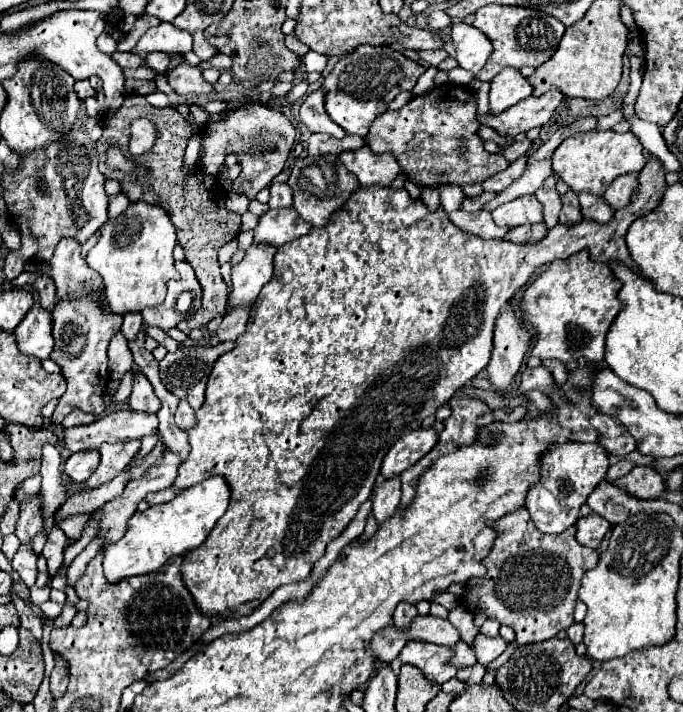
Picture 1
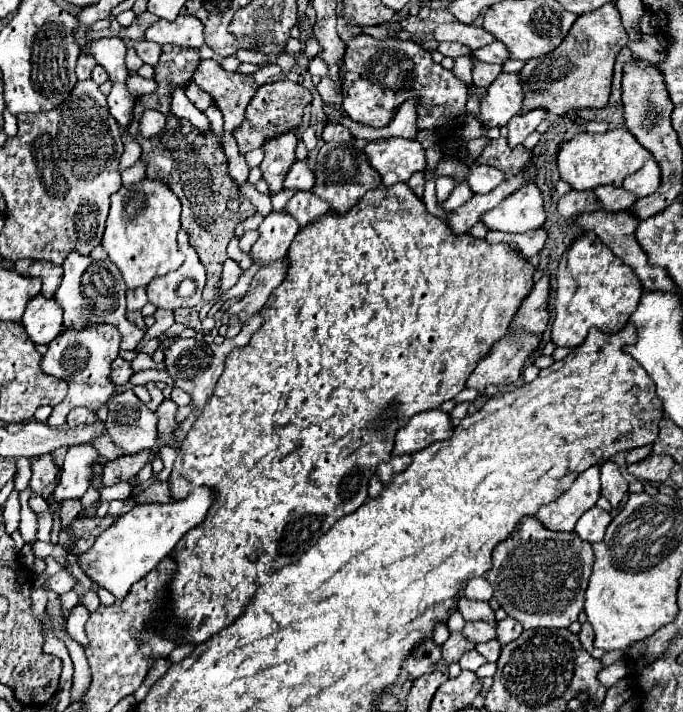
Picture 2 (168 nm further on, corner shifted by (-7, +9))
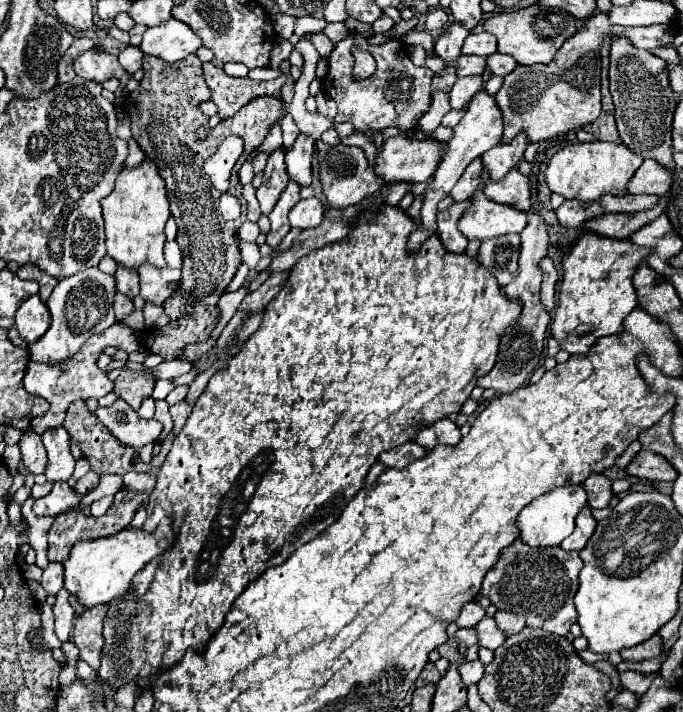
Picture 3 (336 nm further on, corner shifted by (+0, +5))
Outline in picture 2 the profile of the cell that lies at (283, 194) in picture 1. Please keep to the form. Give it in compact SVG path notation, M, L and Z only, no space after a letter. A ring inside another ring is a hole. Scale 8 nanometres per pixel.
M296 161L286 175L284 189L298 189L310 191L314 187L314 171L308 167L306 161Z

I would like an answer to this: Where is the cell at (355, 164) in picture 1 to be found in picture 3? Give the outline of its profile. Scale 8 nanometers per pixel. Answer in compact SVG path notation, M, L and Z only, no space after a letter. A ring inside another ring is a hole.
M391 137L375 155L375 175L383 183L427 181L441 161L441 149L431 141Z

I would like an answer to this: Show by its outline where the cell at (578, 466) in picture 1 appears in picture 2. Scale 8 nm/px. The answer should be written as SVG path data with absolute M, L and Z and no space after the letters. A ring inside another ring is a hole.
M594 465L556 501L540 507L536 519L550 531L574 531L580 515L596 505L600 497L600 467Z

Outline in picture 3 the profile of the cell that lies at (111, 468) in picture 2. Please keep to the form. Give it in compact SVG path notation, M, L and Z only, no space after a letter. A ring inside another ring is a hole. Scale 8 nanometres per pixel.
M89 471L85 477L81 477L81 479L75 483L73 489L75 489L79 495L85 495L85 493L93 491L93 489L99 485L99 481L101 481L101 475L99 475L97 471Z

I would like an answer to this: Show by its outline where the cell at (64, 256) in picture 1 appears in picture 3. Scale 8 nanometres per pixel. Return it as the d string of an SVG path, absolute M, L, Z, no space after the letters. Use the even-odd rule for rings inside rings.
M97 267L85 269L81 273L61 279L47 301L47 307L53 315L53 323L39 341L29 345L31 359L33 361L51 361L51 363L63 361L63 359L71 357L73 353L77 353L91 335L111 327L117 321L115 313L113 313L115 293L117 293L115 277L99 271Z

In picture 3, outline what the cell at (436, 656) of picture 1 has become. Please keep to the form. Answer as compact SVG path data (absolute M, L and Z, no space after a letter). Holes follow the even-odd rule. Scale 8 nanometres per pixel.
M459 629L455 637L447 639L443 645L437 647L441 657L455 665L477 659L477 649L479 649L479 645L477 645L475 629Z

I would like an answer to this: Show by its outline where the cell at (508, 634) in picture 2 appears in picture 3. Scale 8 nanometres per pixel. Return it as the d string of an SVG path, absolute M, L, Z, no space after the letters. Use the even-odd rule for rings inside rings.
M497 611L495 613L495 621L497 621L497 627L507 637L519 633L525 627L525 617L523 615L513 615L513 613L507 613L507 611Z

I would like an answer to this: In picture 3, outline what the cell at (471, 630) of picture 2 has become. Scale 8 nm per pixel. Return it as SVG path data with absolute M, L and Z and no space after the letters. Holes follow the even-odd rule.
M483 617L477 625L475 625L477 637L479 637L479 647L487 647L491 651L495 651L507 637L497 629L495 621L491 617Z

